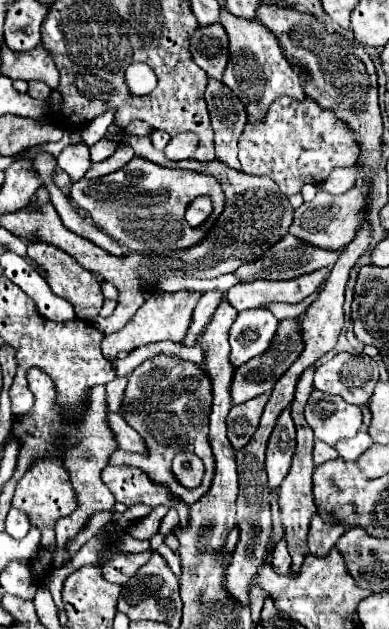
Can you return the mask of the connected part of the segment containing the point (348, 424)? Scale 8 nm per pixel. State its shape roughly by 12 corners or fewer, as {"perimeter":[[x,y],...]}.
{"perimeter":[[313,389],[305,419],[327,445],[355,437],[361,409]]}

